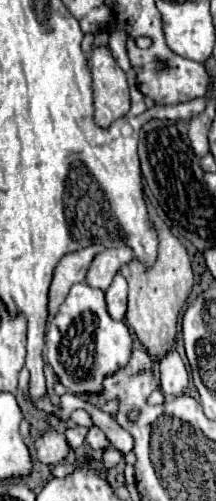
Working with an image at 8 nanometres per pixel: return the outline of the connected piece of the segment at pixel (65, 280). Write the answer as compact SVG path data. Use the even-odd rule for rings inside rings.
M88 246L88 248L82 248L76 254L66 254L58 262L58 266L54 270L52 284L50 284L50 296L48 296L48 322L58 312L58 308L64 302L68 290L74 284L78 284L78 282L84 282L84 274L88 270L88 262L92 262L92 258L100 250L104 250L104 248L102 246Z

